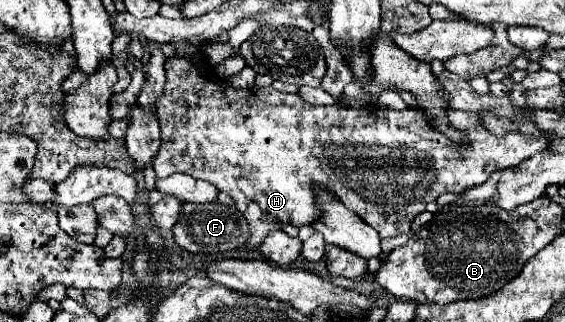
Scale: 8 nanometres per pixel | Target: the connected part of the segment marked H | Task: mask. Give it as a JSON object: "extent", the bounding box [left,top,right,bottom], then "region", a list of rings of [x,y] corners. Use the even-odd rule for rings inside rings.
{"extent":[153,55,549,249],"region":[[[175,55],[165,61],[167,83],[157,105],[161,149],[153,161],[153,169],[161,179],[173,173],[185,173],[213,183],[221,193],[227,193],[251,225],[251,237],[247,241],[249,249],[257,249],[267,233],[283,229],[289,223],[297,227],[309,225],[309,221],[317,217],[313,199],[317,185],[333,189],[345,207],[365,219],[379,237],[395,237],[409,231],[413,219],[439,195],[483,185],[495,169],[519,165],[519,161],[533,153],[543,153],[549,147],[545,133],[525,135],[509,131],[503,137],[497,137],[481,123],[477,113],[447,109],[451,121],[461,121],[461,133],[473,137],[473,141],[457,145],[441,131],[431,129],[427,115],[415,107],[403,111],[391,111],[385,107],[345,107],[343,103],[313,107],[299,95],[279,93],[275,89],[273,93],[255,87],[235,89],[213,69],[215,67],[201,67],[195,63],[193,55]]]}

